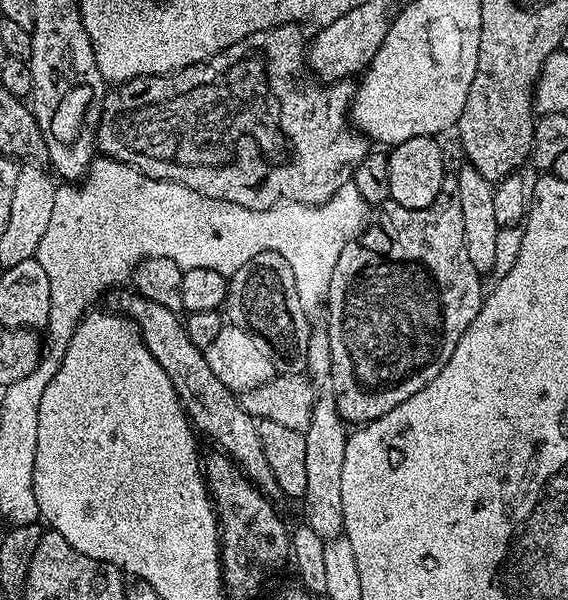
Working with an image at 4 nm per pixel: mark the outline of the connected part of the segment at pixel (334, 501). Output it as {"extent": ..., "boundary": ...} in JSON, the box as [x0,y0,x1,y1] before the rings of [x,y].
{"extent":[301,327,349,543],"boundary":[[[319,327],[309,339],[309,351],[305,362],[306,376],[315,387],[315,406],[309,419],[309,427],[303,433],[305,439],[305,495],[301,505],[307,512],[305,524],[313,527],[324,543],[343,533],[343,512],[341,511],[341,466],[345,463],[345,447],[349,436],[348,426],[337,411],[333,375],[331,374],[331,348],[326,328]]]}

